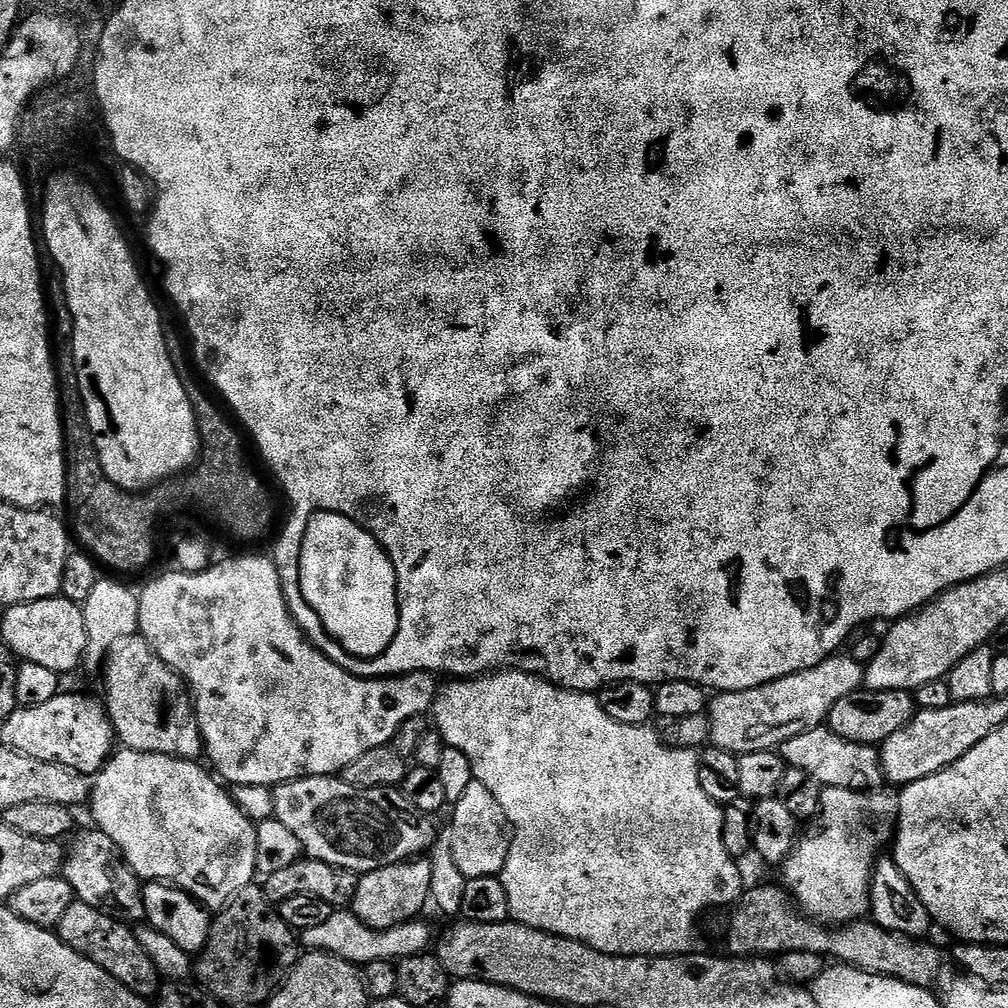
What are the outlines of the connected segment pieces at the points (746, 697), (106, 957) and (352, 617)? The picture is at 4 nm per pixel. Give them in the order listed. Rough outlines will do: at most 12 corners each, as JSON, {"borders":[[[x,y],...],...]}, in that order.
{"borders":[[[865,665],[810,670],[713,695],[711,743],[738,757],[821,727],[861,691]],[[77,902],[58,935],[134,994],[160,971],[125,921]],[[308,517],[313,615],[372,659],[397,636],[396,571],[354,522]]]}

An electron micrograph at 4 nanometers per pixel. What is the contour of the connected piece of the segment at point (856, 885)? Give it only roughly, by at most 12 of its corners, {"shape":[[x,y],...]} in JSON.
{"shape":[[824,788],[784,861],[804,915],[870,912],[880,851],[898,832],[884,790]]}

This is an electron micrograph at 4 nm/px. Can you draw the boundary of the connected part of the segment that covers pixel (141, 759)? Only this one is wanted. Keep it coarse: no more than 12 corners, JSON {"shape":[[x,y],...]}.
{"shape":[[117,751],[90,809],[145,881],[223,910],[256,824],[209,769]]}

